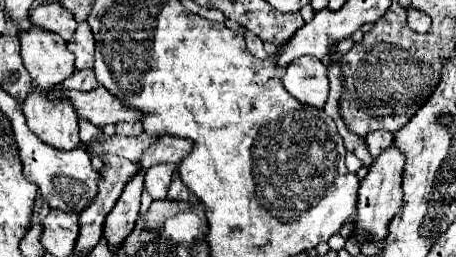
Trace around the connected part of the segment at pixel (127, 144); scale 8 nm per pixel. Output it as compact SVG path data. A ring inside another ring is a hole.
M141 133L137 137L121 137L121 135L115 135L115 137L105 137L101 143L97 143L93 147L93 153L99 155L99 153L111 153L111 155L119 155L123 159L129 159L133 163L139 163L143 151L147 151L149 145L153 145L159 137L155 135L149 135L149 133Z

